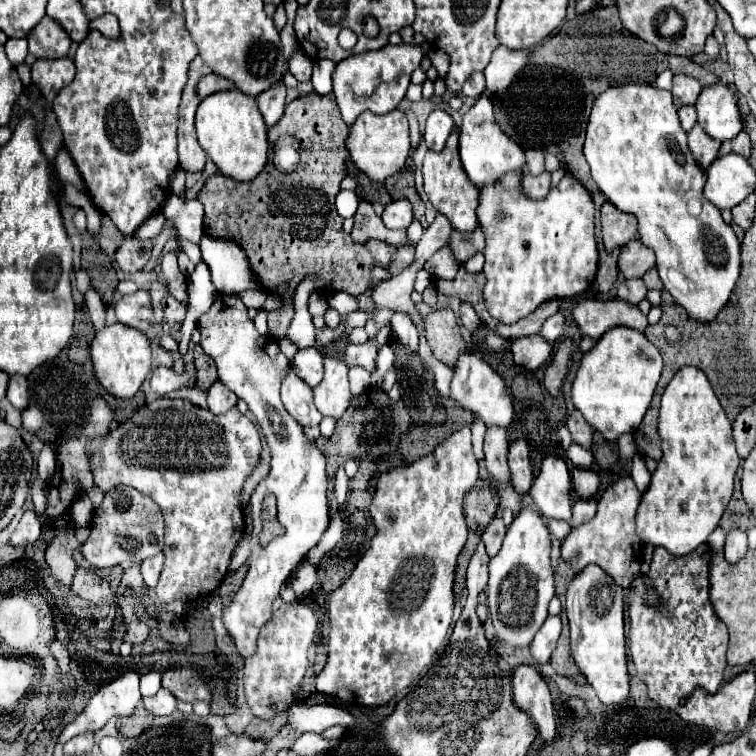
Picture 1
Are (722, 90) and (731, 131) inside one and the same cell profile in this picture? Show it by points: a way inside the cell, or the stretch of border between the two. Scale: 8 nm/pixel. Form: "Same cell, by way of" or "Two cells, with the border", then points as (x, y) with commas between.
Same cell, by way of (715, 103), (716, 127)

